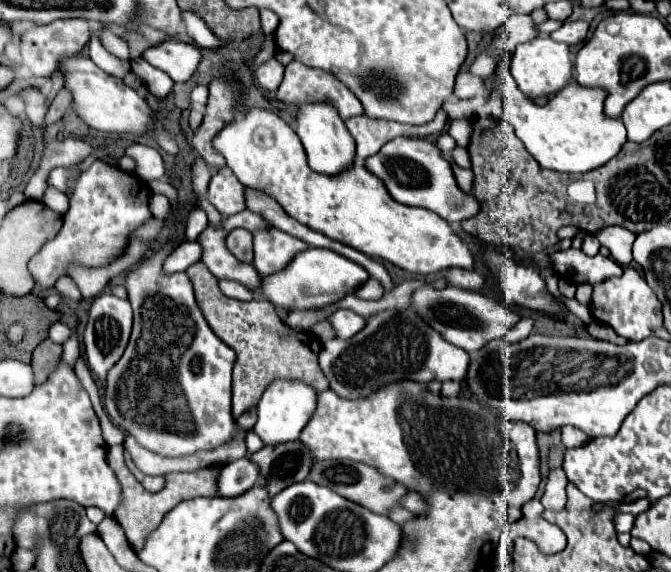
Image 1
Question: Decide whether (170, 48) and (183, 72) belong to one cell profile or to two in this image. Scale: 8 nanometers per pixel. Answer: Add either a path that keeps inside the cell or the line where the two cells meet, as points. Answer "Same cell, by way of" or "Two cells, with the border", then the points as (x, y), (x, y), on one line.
Same cell, by way of (182, 60)

